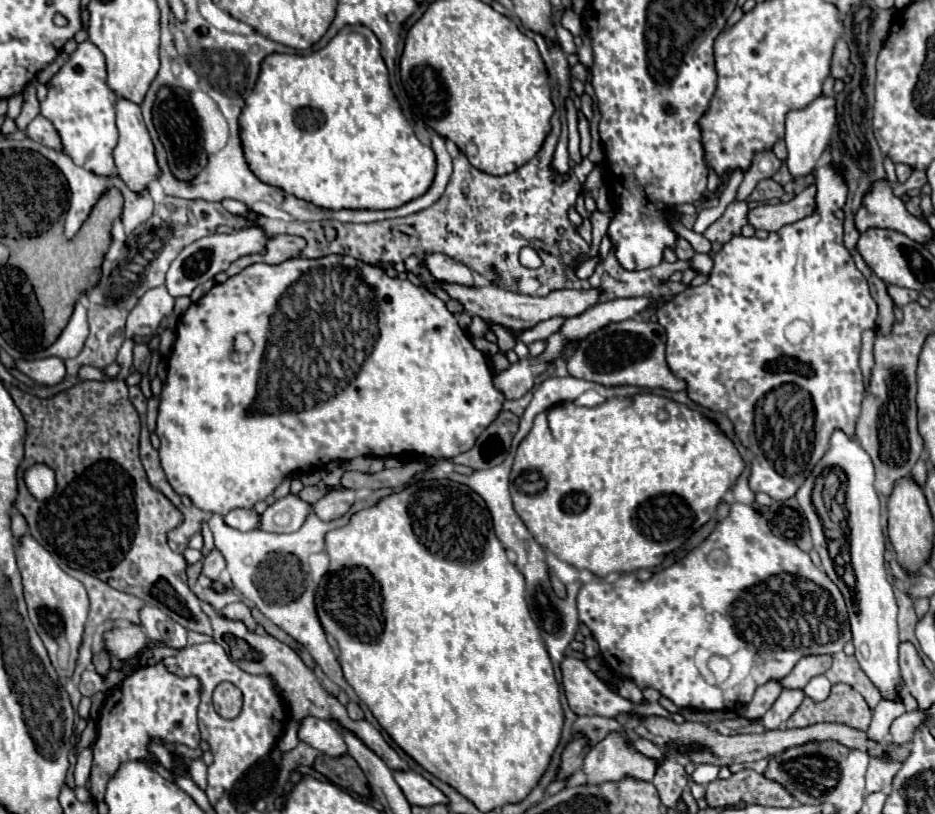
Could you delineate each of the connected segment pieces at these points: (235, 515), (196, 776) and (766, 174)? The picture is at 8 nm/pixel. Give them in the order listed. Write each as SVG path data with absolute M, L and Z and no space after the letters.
M244 508L230 510L224 516L224 520L226 520L226 524L230 524L232 528L238 528L238 530L256 530L260 526L260 514L256 514L254 510L244 510Z
M192 760L188 768L190 768L190 778L196 782L198 788L204 790L206 788L206 764L202 760Z
M760 152L754 156L752 160L752 168L744 174L744 180L738 188L736 200L746 200L750 196L750 192L756 188L758 180L762 178L770 178L778 168L780 168L780 160L774 156L774 152Z

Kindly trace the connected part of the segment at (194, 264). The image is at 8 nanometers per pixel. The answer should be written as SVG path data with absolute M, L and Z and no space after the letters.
M256 226L250 228L240 228L234 230L232 234L216 234L216 236L206 236L196 240L194 244L186 246L176 260L170 264L170 270L166 272L166 288L168 292L178 298L178 296L190 296L192 290L198 284L204 284L206 280L214 278L218 272L228 270L228 266L238 258L238 256L246 256L246 254L254 254L254 252L262 252L264 244L266 244L268 236L264 236L264 232Z

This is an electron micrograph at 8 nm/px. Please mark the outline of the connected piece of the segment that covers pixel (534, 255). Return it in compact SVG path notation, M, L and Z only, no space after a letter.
M530 246L524 247L520 251L519 260L523 266L528 268L538 268L542 265L538 253Z

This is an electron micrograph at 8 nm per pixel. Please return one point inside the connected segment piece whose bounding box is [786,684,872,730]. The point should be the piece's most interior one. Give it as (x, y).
(844, 704)

